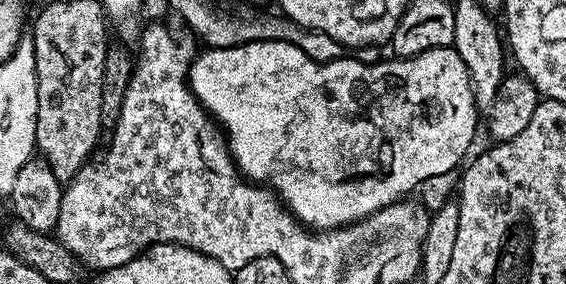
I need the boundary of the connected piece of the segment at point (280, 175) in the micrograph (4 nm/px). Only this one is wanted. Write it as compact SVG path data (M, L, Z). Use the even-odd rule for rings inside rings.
M260 38L256 42L243 42L240 46L204 48L201 54L199 51L193 57L192 65L188 67L188 87L226 135L228 153L232 155L237 170L247 181L253 184L267 184L269 187L276 186L272 188L285 207L292 211L296 221L313 231L337 230L340 226L348 226L351 222L360 221L361 218L369 218L374 212L401 201L405 196L411 195L408 193L411 190L413 193L430 176L455 171L465 161L464 153L471 148L472 137L476 134L476 117L478 117L476 101L472 95L466 64L462 64L462 56L458 56L455 46L430 48L413 58L392 56L389 59L389 62L387 60L359 62L355 56L345 56L329 62L315 62L310 60L310 56L306 56L306 52L302 52L302 48L294 44L277 38L270 40Z

